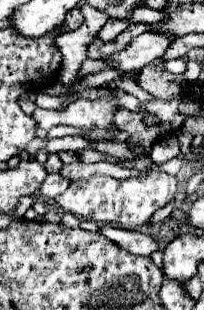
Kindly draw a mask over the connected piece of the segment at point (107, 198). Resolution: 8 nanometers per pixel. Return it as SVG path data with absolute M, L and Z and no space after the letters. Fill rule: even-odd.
M149 170L145 176L125 180L115 180L111 176L91 176L73 180L69 188L55 198L55 202L65 212L71 212L81 220L93 220L99 224L115 222L121 226L143 226L149 222L155 210L173 200L175 186L175 176L161 170Z

